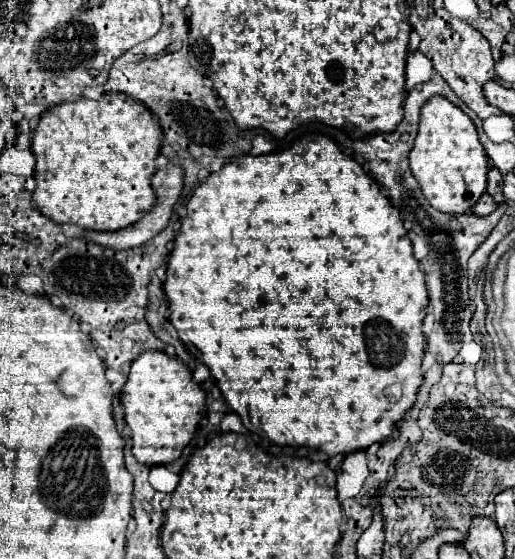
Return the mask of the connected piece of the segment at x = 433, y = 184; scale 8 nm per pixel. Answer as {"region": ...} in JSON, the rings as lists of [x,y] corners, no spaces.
{"region":[[[434,96],[422,106],[418,134],[408,160],[424,198],[440,212],[464,214],[486,190],[488,158],[476,128],[472,120],[444,96]]]}

